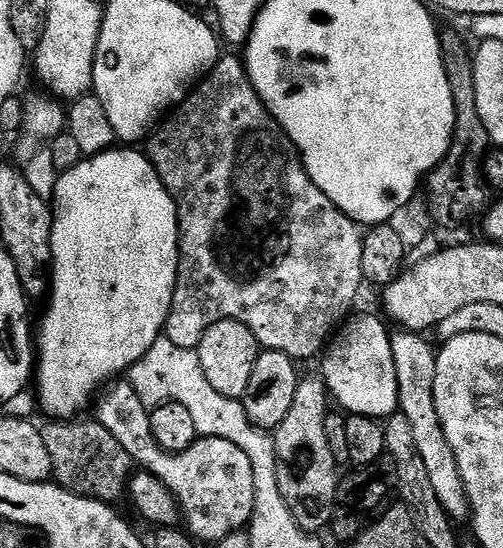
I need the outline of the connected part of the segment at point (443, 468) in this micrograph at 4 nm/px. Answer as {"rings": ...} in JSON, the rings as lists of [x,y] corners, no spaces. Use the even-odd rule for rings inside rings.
{"rings":[[[395,331],[391,335],[391,362],[397,367],[397,391],[399,392],[398,412],[405,415],[409,428],[413,431],[413,443],[417,443],[417,451],[425,462],[425,471],[429,471],[429,483],[433,483],[433,491],[437,491],[437,499],[452,522],[466,522],[469,517],[469,506],[465,489],[461,483],[461,473],[457,471],[457,459],[445,439],[445,431],[441,431],[441,419],[437,419],[437,403],[433,399],[433,379],[437,375],[436,350],[426,341],[423,333]]]}

